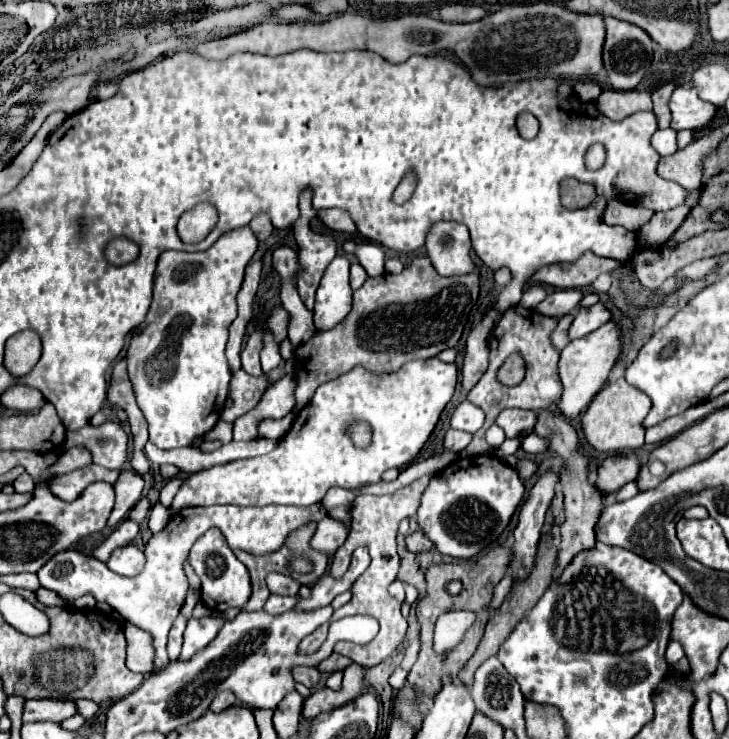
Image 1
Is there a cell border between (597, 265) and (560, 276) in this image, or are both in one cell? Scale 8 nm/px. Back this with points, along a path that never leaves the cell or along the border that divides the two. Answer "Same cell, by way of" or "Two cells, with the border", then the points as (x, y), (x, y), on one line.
Same cell, by way of (578, 267)

